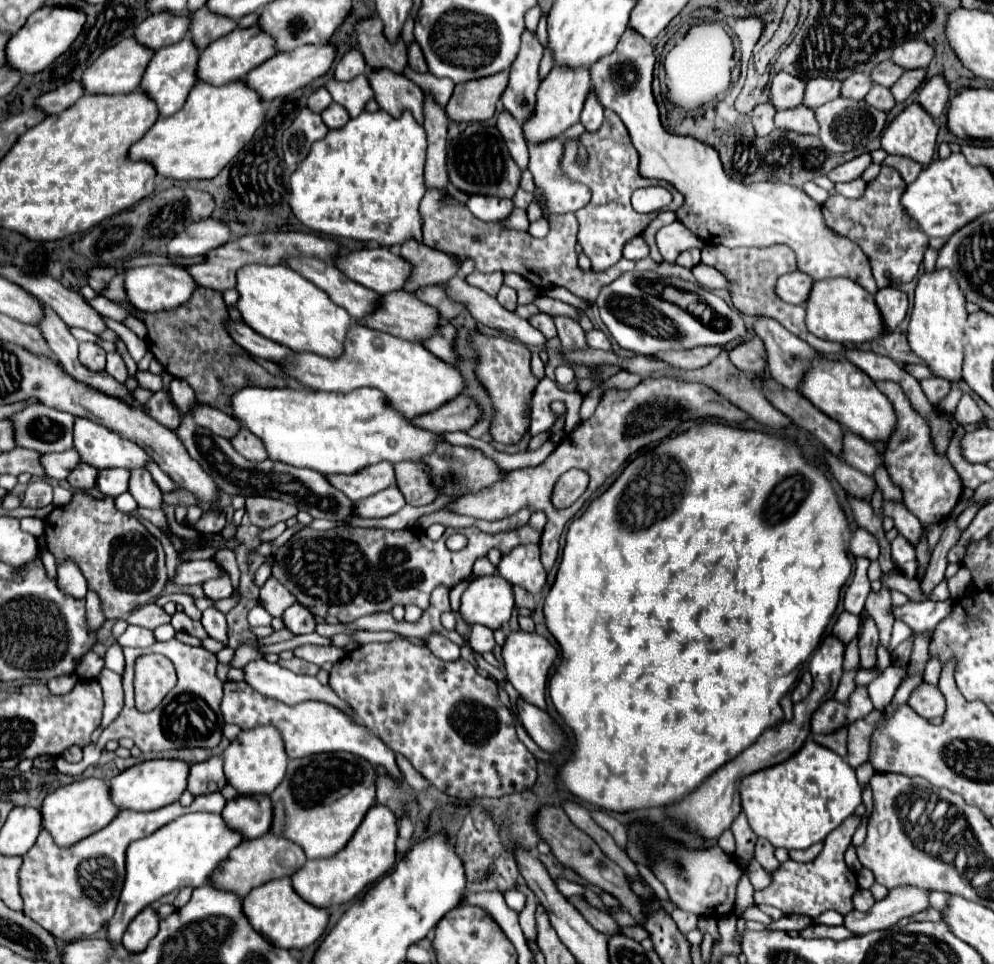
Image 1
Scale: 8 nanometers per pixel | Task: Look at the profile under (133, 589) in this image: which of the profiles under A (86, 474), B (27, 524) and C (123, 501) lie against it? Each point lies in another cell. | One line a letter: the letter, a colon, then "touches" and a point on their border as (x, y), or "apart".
A: touches (80, 490)
B: touches (43, 528)
C: touches (121, 510)

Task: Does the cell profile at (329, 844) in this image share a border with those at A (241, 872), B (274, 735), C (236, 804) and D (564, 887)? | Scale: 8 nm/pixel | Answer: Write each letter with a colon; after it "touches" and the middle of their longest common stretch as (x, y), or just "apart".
A: touches (292, 841)
B: touches (282, 779)
C: touches (272, 812)
D: apart

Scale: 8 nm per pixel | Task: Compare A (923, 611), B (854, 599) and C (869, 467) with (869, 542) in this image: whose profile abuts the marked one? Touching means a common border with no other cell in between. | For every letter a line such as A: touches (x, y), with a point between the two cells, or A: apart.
A: apart
B: touches (863, 556)
C: apart

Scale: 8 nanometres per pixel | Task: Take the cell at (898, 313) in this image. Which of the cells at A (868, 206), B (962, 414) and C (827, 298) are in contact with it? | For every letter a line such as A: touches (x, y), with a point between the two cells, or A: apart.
A: touches (888, 286)
B: apart
C: touches (879, 314)

